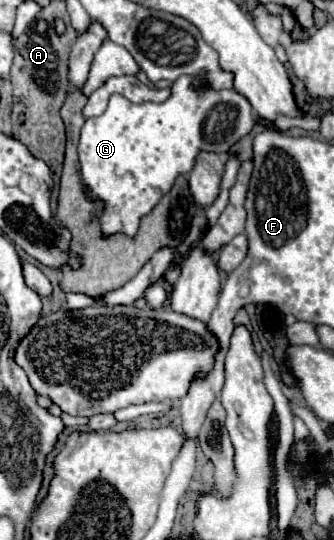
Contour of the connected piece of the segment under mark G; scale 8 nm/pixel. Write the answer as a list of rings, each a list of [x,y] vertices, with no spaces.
[[[180,76],[172,88],[166,102],[144,102],[132,104],[122,94],[112,94],[108,108],[98,118],[88,118],[82,126],[82,136],[78,144],[80,156],[80,180],[86,190],[86,198],[104,204],[102,216],[98,218],[100,232],[104,238],[112,234],[124,234],[134,238],[140,226],[140,218],[146,216],[160,198],[172,188],[178,176],[186,176],[192,170],[198,152],[226,154],[242,136],[246,136],[254,126],[252,106],[236,90],[192,90],[192,78]]]

